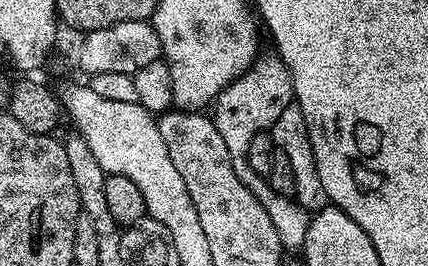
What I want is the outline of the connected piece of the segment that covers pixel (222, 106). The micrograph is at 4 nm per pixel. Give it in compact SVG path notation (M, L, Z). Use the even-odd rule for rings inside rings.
M270 70L267 74L258 74L251 82L239 80L227 86L218 95L212 106L212 117L220 137L224 139L225 146L232 156L232 164L235 168L241 167L244 162L244 138L269 131L271 126L276 124L280 112L291 105L292 87L285 73ZM214 110L214 111L213 111Z

